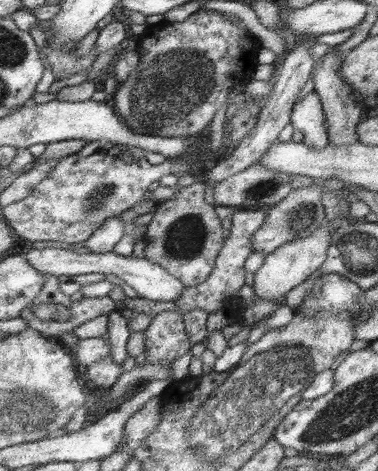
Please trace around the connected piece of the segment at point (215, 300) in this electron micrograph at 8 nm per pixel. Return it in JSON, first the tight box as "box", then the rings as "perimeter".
{"box":[175,207,267,313],"perimeter":[[[266,207],[261,209],[235,209],[232,210],[230,221],[230,235],[225,238],[222,249],[219,251],[217,261],[214,264],[214,269],[210,275],[201,283],[194,286],[188,286],[177,297],[175,304],[178,309],[184,313],[194,309],[202,309],[208,313],[218,311],[222,307],[229,308],[232,312],[236,306],[232,306],[231,301],[236,299],[236,292],[246,283],[246,273],[244,273],[244,261],[246,257],[250,257],[252,253],[251,239],[254,232],[262,227],[264,218],[267,217]]]}

